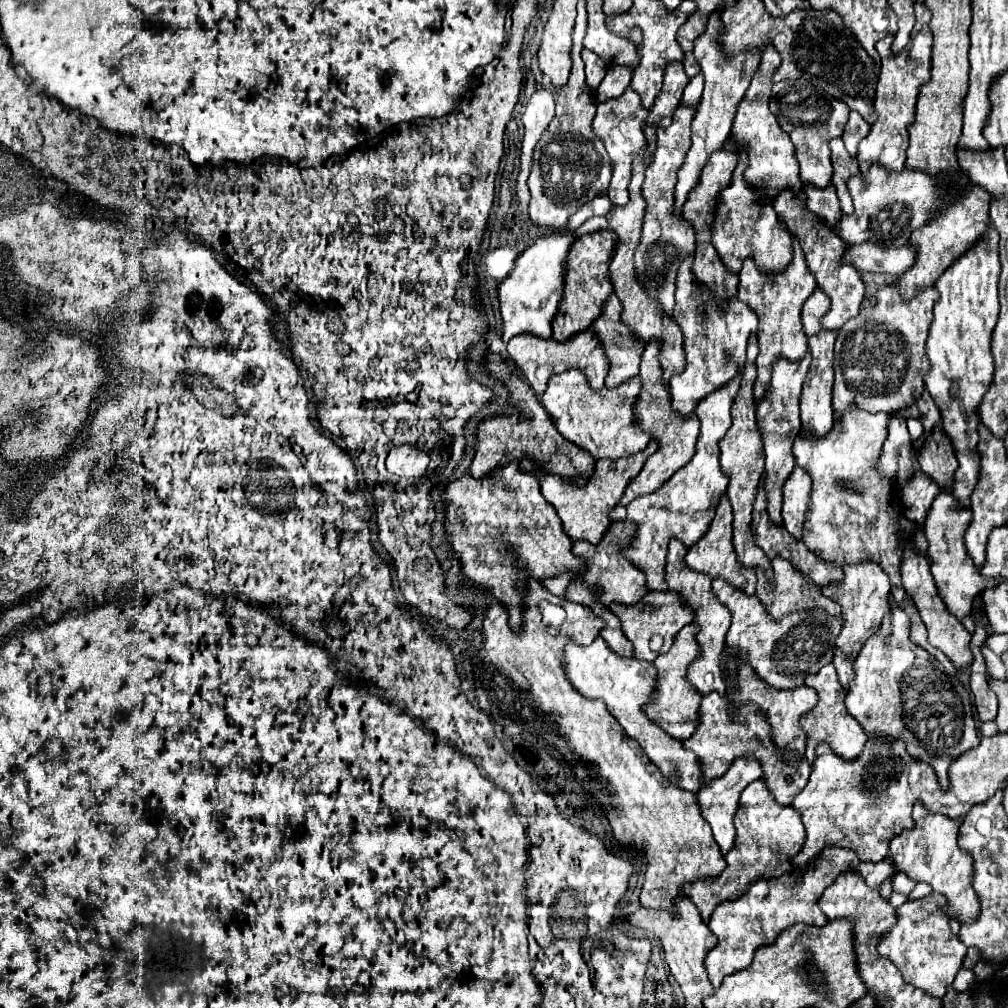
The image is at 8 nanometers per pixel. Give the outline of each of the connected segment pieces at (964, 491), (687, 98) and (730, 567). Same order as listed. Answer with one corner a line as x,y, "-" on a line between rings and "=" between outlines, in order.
990,224
986,236
972,246
954,266
950,266
936,282
940,300
934,306
934,322
926,344
930,370
924,378
926,390
940,408
940,424
956,450
958,468
954,472
954,484
950,494
958,500
960,508
970,508
970,494
976,488
980,462
970,456
970,450
978,444
980,426
980,402
994,380
994,358
990,340
1000,314
998,302
998,234
=
700,72
700,74
696,74
696,76
690,80
690,84
686,86
686,90
684,90
684,102
682,102
682,104
694,106
696,102
700,102
702,88
704,88
704,76
702,76
702,72
=
724,494
720,498
720,502
716,504
716,514
714,514
714,520
712,520
708,532
688,550
686,564
688,564
688,568
692,568
696,572
708,574
710,578
724,578
726,582
730,582
732,586
744,590
746,594
756,592
756,572
738,562
736,550
732,546
732,508
730,508
728,494

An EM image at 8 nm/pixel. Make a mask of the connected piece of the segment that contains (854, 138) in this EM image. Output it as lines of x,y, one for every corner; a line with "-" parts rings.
850,112
850,118
848,118
848,124
846,124
846,130
844,130
844,144
846,144
846,150
856,156
858,154
858,144
860,140
870,132
870,126
860,118
860,114
856,112

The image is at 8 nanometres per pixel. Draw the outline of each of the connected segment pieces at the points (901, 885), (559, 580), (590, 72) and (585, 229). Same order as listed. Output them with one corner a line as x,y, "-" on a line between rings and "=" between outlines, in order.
898,872
898,874
894,876
894,890
896,890
896,892
902,892
902,894
908,896
908,894
914,890
914,886
916,886
916,882
914,882
912,878
904,876
902,872
=
560,574
556,578
550,578
550,580
544,580
544,588
556,596
564,596
564,590
568,586
568,582
572,580
572,574
=
584,50
582,58
586,64
586,82
592,90
596,90
606,74
606,62
602,58
598,58
598,54
592,54
590,50
=
592,218
588,222
584,222
584,226
580,226
574,234
576,236
584,236
584,234
590,234
590,232
596,232
596,230
604,230
608,228
608,220
606,218

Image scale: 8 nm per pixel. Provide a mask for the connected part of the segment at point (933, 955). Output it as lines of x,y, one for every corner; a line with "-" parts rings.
936,892
920,900
908,900
898,908
896,926
878,944
880,956
888,958
902,972
906,984
922,988
936,998
946,994
946,988
954,982
966,956
966,946
950,932
950,918
944,912
944,900
946,898

